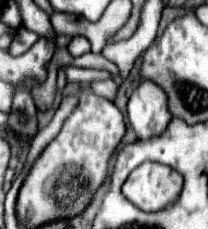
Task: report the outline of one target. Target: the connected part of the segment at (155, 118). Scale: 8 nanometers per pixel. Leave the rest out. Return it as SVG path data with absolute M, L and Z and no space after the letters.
M142 82L128 100L128 122L136 140L150 140L160 136L170 124L166 96L152 82Z

